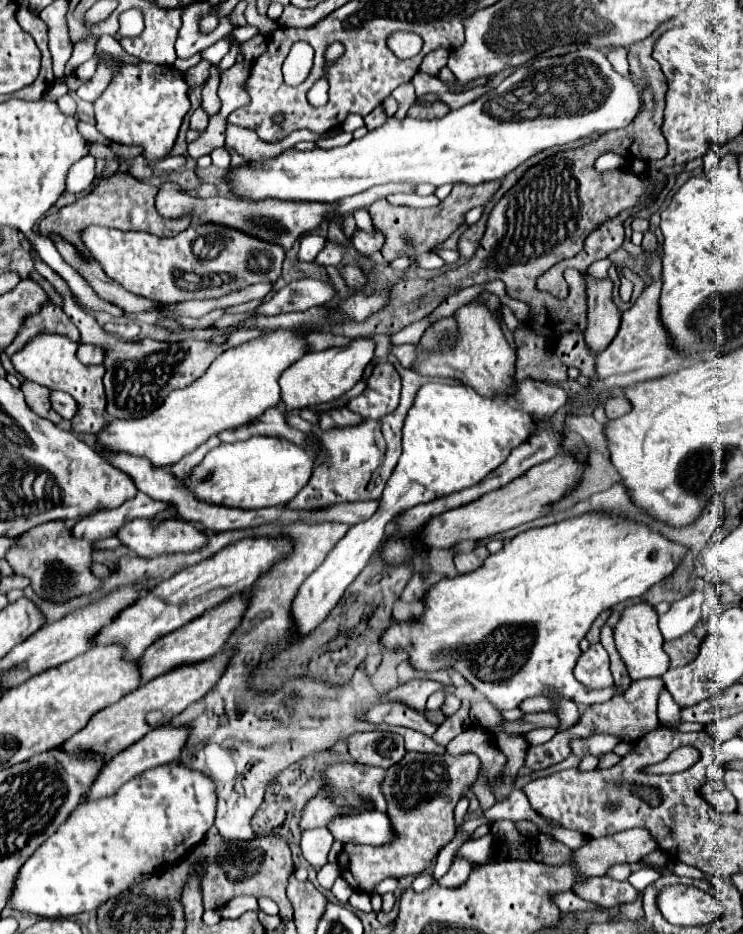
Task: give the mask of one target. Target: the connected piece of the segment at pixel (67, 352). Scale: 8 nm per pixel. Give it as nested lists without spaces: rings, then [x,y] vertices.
[[[38,334],[28,344],[12,356],[12,364],[16,372],[20,372],[26,380],[42,384],[52,390],[62,390],[74,396],[78,402],[76,420],[72,420],[72,428],[76,432],[100,432],[106,422],[106,396],[104,396],[104,366],[84,366],[76,356],[78,344],[62,334]]]

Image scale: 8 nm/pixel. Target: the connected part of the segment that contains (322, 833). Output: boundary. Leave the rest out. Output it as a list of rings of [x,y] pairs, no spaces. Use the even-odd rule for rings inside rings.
[[[318,828],[318,830],[306,830],[302,832],[300,838],[300,850],[302,856],[314,866],[314,868],[322,868],[328,862],[328,852],[334,844],[334,836],[330,830],[326,828]]]

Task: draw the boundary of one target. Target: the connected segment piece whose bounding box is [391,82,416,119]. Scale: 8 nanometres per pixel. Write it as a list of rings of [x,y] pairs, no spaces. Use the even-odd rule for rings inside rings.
[[[409,82],[399,86],[392,92],[391,96],[399,102],[399,108],[395,117],[398,119],[404,119],[407,116],[409,107],[416,99],[412,83]]]

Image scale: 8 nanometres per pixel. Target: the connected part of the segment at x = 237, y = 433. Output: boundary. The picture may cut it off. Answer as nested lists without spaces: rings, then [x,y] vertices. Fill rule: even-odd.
[[[270,408],[268,412],[260,414],[256,420],[252,420],[246,426],[240,426],[236,430],[224,430],[218,434],[222,442],[236,442],[236,440],[248,440],[252,436],[282,436],[286,440],[296,440],[296,444],[304,444],[306,432],[294,430],[286,424],[286,414],[278,408]]]

